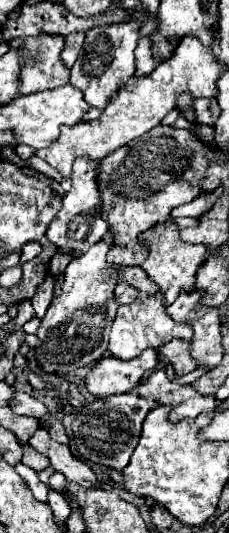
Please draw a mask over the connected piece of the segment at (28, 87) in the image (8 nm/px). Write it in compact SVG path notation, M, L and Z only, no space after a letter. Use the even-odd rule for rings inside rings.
M42 33L38 37L28 37L22 41L20 49L36 53L40 57L40 65L28 65L28 69L20 73L20 95L54 89L68 83L70 69L64 65L60 57L62 47L64 35Z

